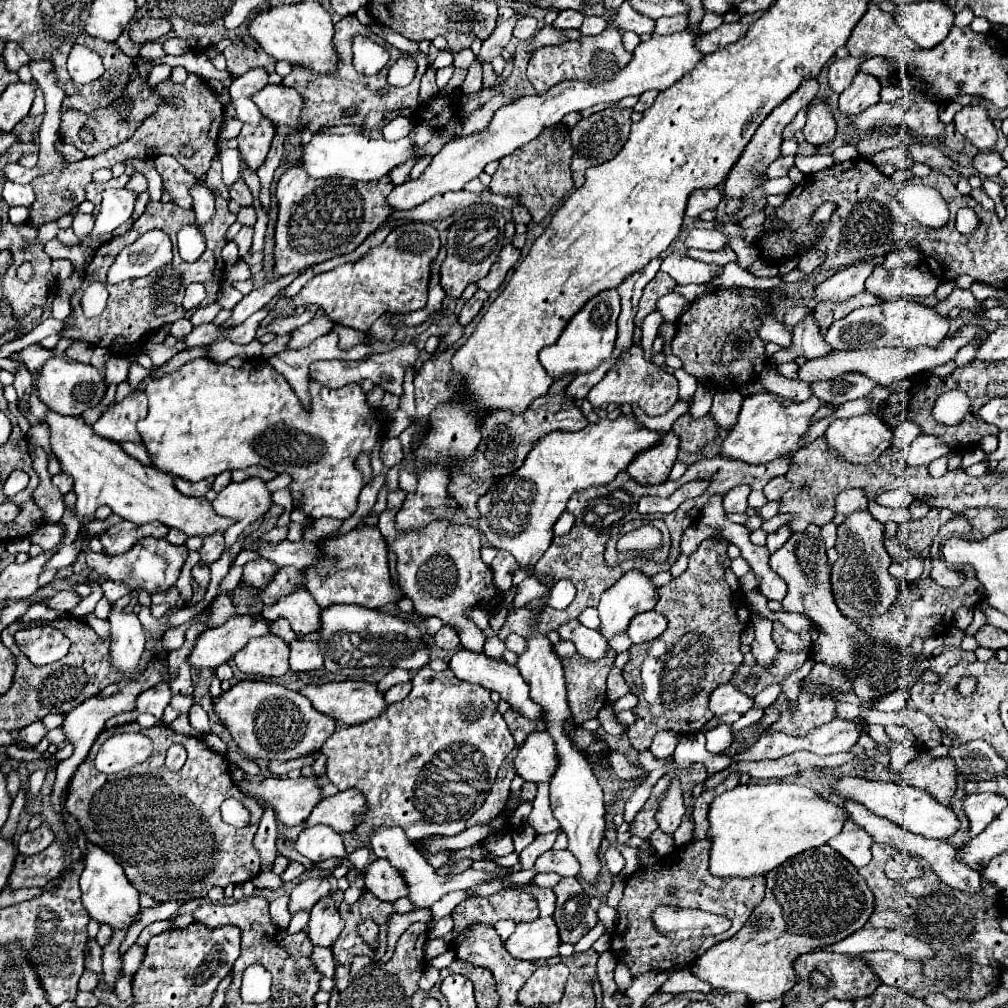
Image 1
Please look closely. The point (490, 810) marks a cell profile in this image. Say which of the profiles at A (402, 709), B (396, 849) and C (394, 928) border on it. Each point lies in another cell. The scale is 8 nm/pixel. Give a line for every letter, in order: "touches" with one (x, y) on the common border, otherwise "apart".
A: touches (490, 788)
B: apart
C: apart

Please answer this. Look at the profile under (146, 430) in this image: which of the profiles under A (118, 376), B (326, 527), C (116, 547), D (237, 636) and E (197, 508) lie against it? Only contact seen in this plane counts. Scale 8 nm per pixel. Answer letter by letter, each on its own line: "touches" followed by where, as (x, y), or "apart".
A: apart
B: touches (330, 517)
C: apart
D: apart
E: touches (163, 471)

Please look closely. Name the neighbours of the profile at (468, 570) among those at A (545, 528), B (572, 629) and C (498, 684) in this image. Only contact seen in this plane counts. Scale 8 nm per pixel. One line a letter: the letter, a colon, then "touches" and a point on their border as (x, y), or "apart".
A: touches (480, 531)
B: apart
C: touches (472, 651)

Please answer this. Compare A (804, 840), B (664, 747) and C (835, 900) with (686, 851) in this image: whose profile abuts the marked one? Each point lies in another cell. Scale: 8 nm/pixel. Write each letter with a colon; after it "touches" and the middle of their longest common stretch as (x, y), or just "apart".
A: touches (728, 876)
B: apart
C: touches (739, 929)

